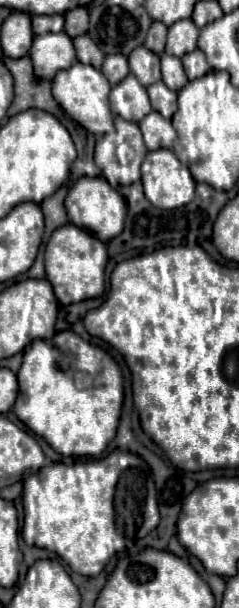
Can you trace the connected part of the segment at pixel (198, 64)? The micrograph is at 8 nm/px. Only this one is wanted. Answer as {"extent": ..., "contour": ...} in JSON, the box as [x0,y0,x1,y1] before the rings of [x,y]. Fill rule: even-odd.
{"extent":[182,50,210,80],"contour":[[[194,50],[194,52],[186,54],[186,58],[182,58],[182,64],[184,64],[188,80],[196,80],[210,70],[210,66],[206,62],[206,56],[200,50]]]}

